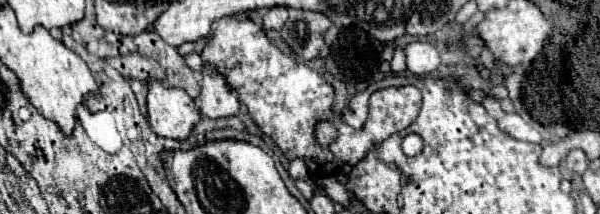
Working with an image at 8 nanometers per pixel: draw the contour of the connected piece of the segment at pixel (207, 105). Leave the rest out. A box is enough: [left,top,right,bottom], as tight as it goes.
[186,54,238,118]

